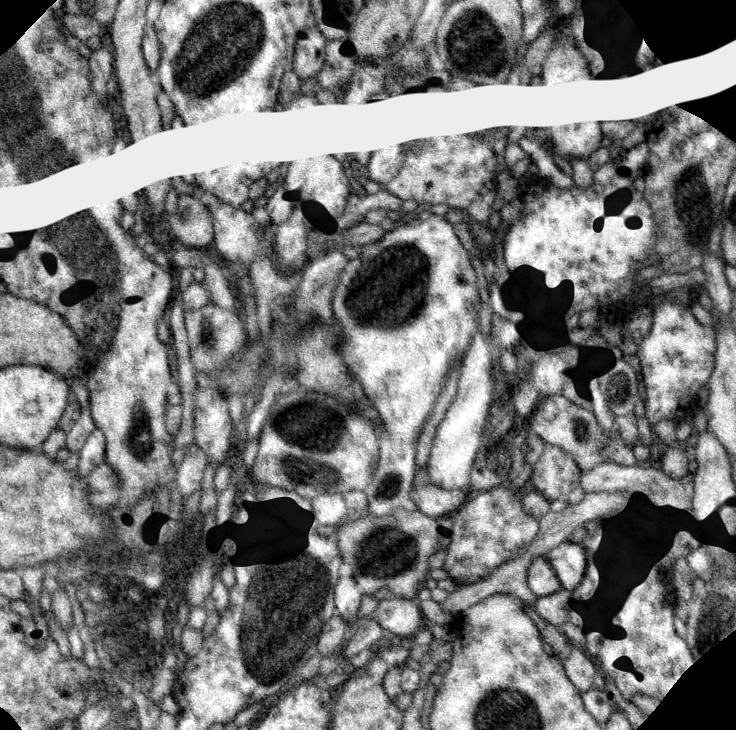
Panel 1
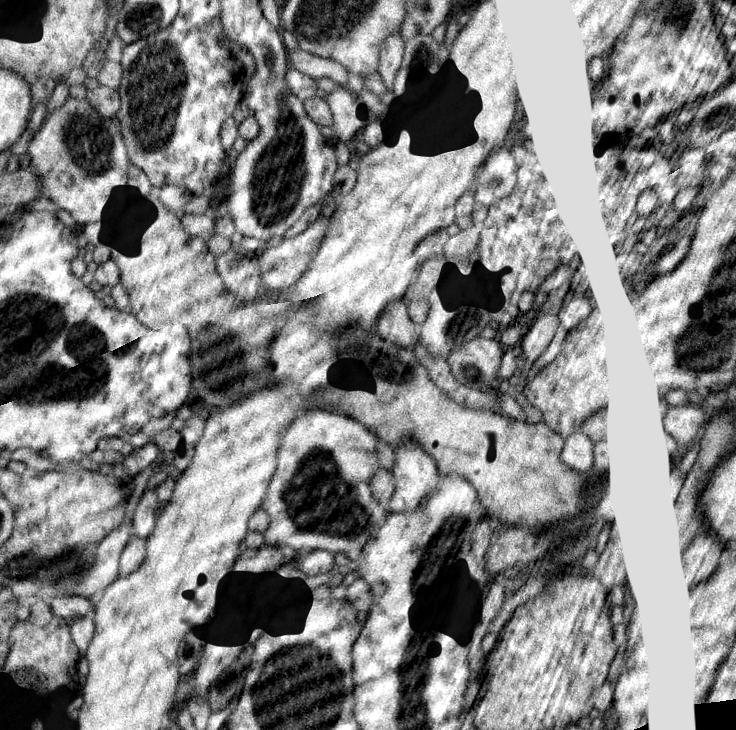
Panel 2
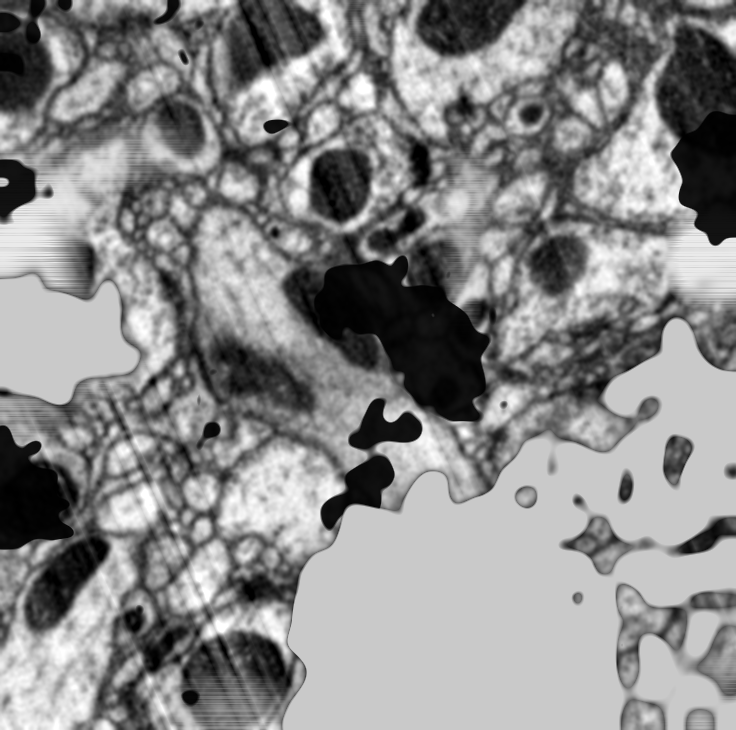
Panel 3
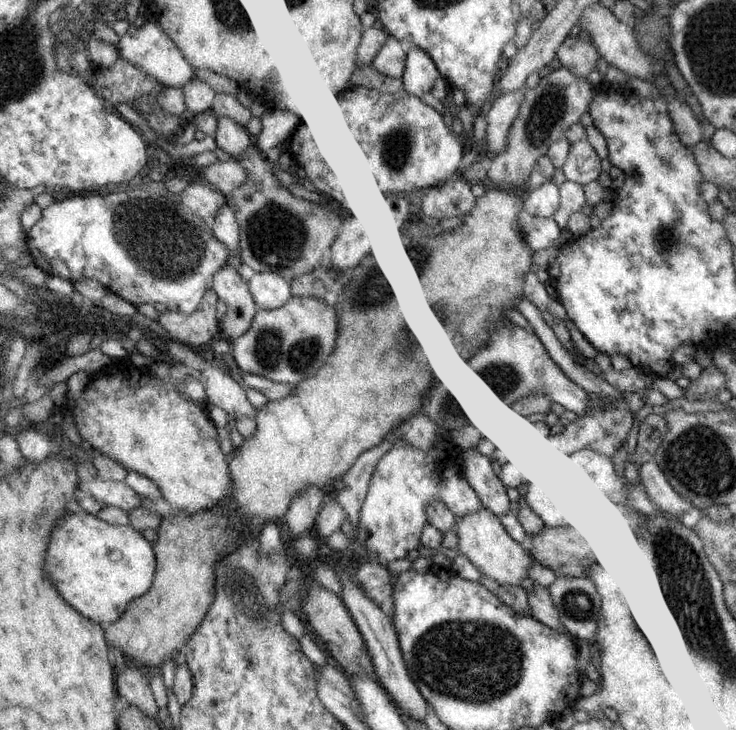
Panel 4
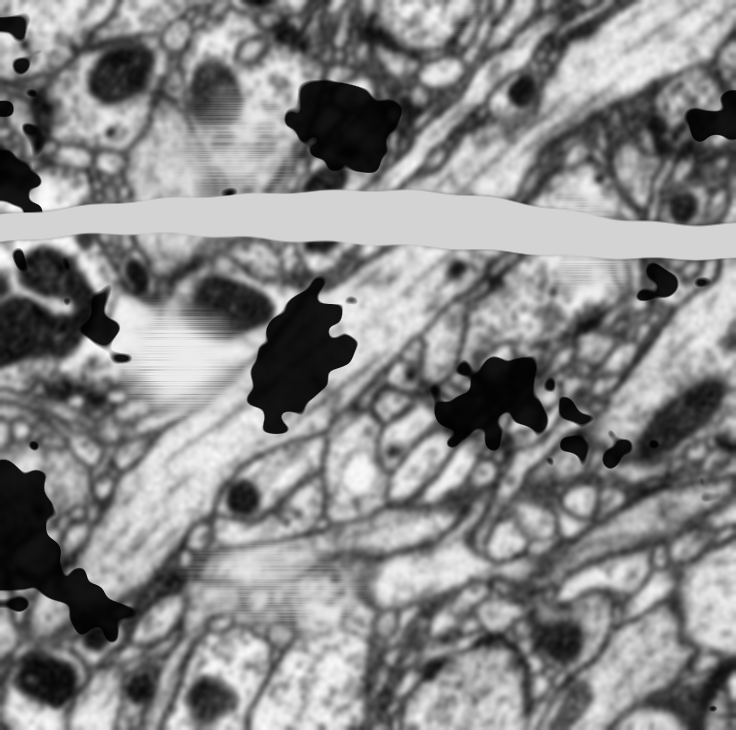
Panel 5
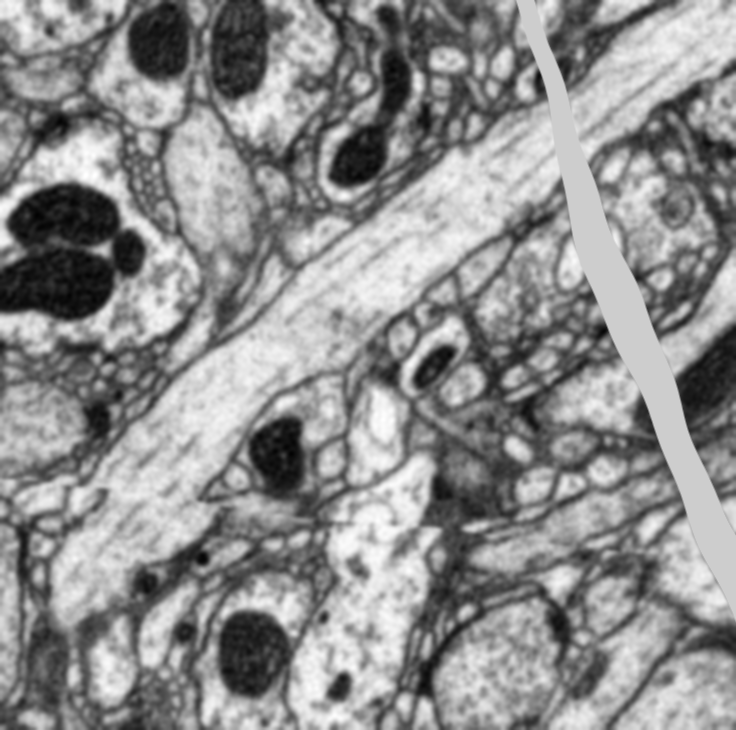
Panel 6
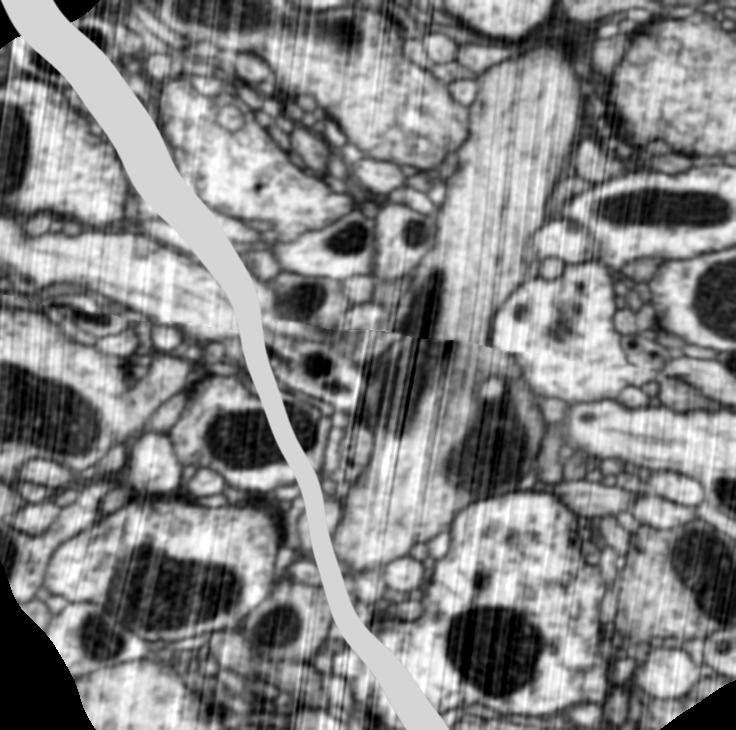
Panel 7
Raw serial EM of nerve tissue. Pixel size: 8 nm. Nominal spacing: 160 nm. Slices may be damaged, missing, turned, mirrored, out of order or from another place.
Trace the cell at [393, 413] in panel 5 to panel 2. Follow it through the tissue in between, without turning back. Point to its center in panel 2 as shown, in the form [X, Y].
[395, 326]

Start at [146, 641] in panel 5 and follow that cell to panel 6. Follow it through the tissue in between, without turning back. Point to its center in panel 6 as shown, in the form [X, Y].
[220, 552]

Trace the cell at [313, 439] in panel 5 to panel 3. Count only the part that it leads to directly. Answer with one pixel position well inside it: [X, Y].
[290, 493]

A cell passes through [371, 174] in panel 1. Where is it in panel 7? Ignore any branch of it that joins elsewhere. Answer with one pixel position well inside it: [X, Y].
[679, 488]

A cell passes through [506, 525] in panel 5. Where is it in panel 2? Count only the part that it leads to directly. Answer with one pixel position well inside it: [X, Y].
[578, 452]

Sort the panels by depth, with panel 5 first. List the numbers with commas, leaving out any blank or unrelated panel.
5, 6, 2, 7, 3, 4, 1

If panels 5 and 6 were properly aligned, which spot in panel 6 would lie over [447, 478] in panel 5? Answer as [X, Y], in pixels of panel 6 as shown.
[462, 430]

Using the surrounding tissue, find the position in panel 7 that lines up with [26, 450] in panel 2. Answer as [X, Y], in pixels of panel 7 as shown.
[611, 642]

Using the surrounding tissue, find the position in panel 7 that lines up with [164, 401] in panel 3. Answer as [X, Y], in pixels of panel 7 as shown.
[559, 483]

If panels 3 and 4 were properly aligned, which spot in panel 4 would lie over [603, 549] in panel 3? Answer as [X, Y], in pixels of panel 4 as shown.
[108, 519]

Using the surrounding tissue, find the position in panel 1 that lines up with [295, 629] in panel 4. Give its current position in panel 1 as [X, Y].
[123, 236]

